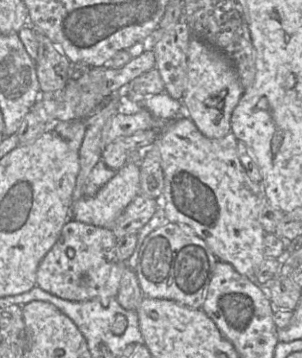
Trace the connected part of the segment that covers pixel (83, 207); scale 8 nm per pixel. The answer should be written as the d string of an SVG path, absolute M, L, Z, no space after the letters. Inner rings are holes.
M129 161L98 192L92 196L83 195L72 205L70 218L85 224L110 228L126 207L140 194L140 165Z

